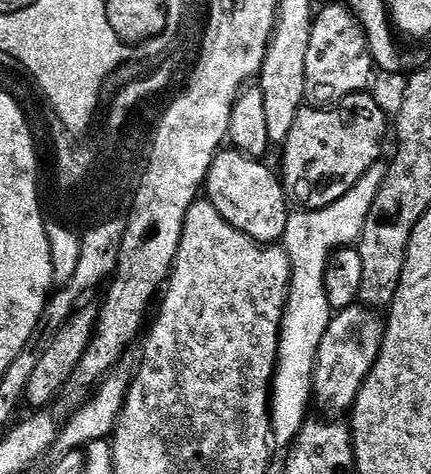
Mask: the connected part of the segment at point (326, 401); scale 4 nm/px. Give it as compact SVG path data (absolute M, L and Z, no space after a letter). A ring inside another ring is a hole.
M353 302L350 308L336 313L327 326L327 334L323 334L323 342L319 342L319 354L313 371L313 400L322 417L341 418L352 409L357 400L359 390L371 374L375 362L379 358L379 350L385 337L385 320L375 314L374 309Z

